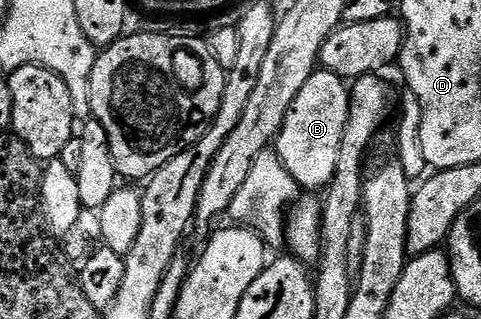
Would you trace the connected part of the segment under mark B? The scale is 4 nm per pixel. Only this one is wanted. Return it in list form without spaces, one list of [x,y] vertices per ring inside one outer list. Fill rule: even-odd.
[[[317,69],[305,81],[305,89],[297,93],[297,101],[289,109],[279,136],[275,138],[273,150],[298,181],[300,188],[323,187],[334,180],[341,139],[349,121],[351,93],[348,84],[331,71]],[[327,183],[327,184],[326,184]]]

